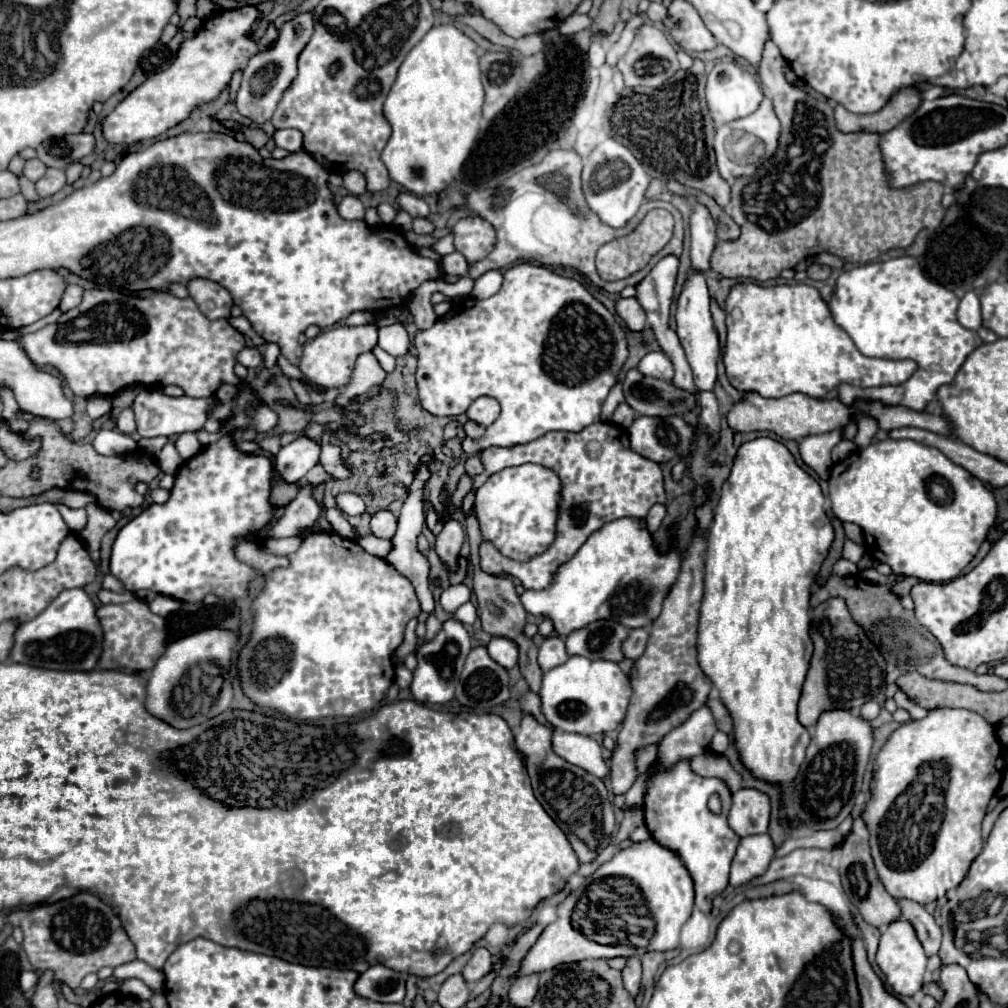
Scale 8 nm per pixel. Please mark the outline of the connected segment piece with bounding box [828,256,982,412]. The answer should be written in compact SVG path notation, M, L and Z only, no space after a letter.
M900 256L900 258L890 258L884 262L872 262L872 264L862 264L856 266L852 270L846 270L840 274L834 294L828 300L828 308L832 314L832 320L852 338L852 342L856 344L856 348L864 354L864 356L874 356L874 358L894 358L894 360L902 360L902 358L910 358L918 362L918 370L910 376L910 380L906 380L900 386L882 386L882 388L872 388L872 390L864 390L864 388L854 388L854 386L840 386L838 388L838 400L844 406L852 406L858 400L866 400L866 402L880 402L884 406L904 406L910 410L924 410L926 404L934 398L936 390L942 384L950 384L956 376L956 372L960 370L960 366L964 364L964 360L968 358L968 354L972 350L976 350L982 340L974 330L964 328L958 320L956 320L956 308L958 308L958 298L952 290L928 280L922 274L922 268L918 264L916 258L910 256Z

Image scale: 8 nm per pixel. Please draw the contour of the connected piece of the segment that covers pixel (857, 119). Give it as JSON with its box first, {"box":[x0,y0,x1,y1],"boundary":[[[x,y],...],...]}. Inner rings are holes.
{"box":[834,88,920,132],"boundary":[[[902,88],[900,92],[896,92],[884,108],[880,108],[874,114],[854,114],[848,112],[844,106],[836,106],[834,108],[834,120],[836,120],[836,128],[840,132],[888,132],[892,130],[896,124],[900,124],[904,118],[908,118],[908,114],[912,114],[916,110],[916,106],[920,106],[920,92],[914,88]]]}

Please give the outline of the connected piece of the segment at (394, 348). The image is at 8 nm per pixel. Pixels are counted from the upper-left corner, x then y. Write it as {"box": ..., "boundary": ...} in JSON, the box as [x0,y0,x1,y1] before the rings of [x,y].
{"box":[378,324,408,356],"boundary":[[[394,324],[394,326],[381,327],[378,330],[378,346],[384,348],[388,354],[392,356],[404,356],[408,352],[408,334],[404,330],[402,324]]]}

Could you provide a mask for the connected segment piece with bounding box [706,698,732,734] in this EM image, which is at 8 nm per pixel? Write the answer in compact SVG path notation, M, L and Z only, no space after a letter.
M710 698L710 700L706 702L706 706L708 706L710 712L714 714L716 724L718 724L718 730L730 734L730 732L732 732L732 716L730 716L730 712L726 710L726 706L724 706L720 700L714 700L714 698Z

